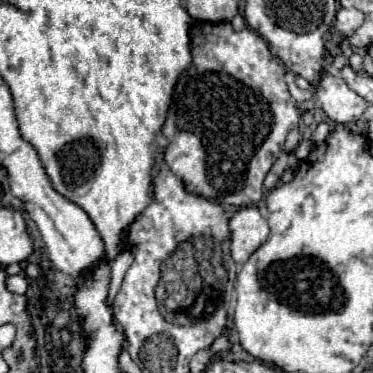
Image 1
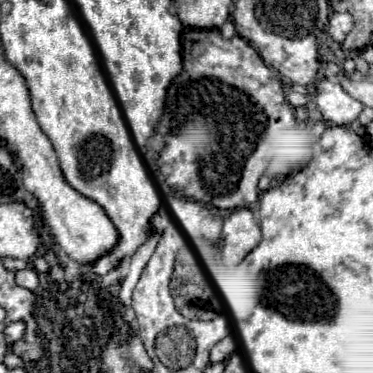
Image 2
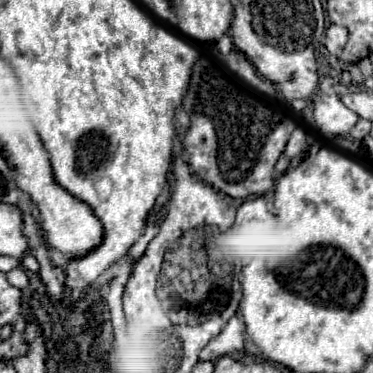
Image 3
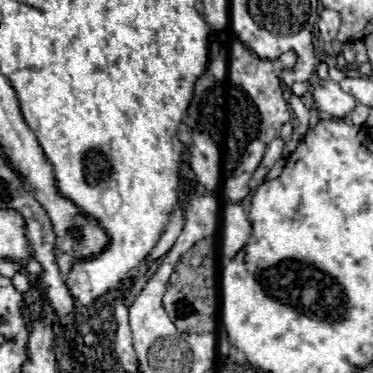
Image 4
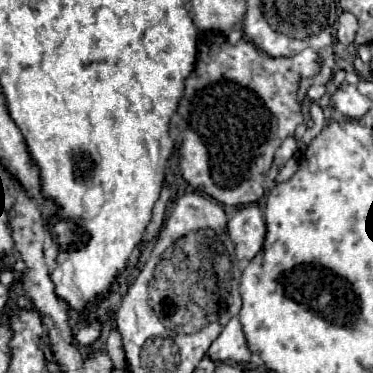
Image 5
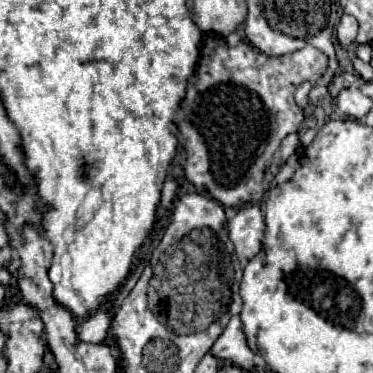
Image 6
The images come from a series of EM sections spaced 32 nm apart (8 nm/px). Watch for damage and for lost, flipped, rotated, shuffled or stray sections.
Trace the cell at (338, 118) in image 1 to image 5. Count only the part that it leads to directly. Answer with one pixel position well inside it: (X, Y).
(353, 105)

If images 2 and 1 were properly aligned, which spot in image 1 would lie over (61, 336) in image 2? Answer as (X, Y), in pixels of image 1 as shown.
(47, 342)

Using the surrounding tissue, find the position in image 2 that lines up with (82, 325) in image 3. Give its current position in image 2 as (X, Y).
(92, 324)

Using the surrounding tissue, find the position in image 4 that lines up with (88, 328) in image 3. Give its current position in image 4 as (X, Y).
(94, 335)

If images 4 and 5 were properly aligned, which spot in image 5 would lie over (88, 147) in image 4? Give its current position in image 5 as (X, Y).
(75, 145)

